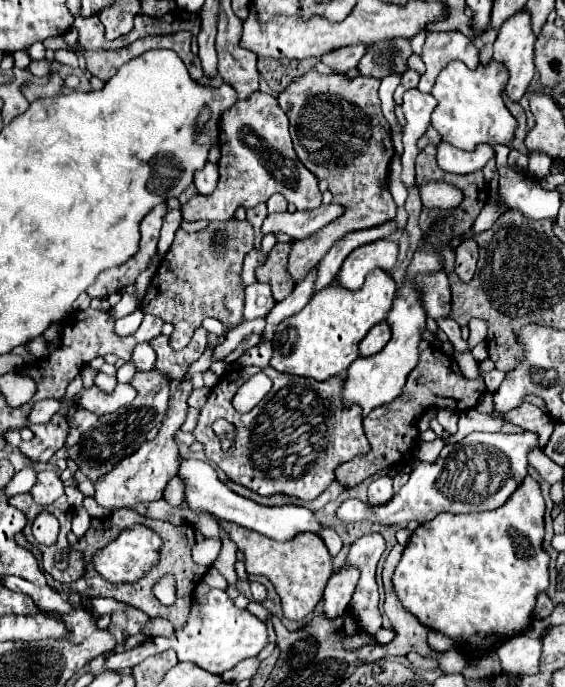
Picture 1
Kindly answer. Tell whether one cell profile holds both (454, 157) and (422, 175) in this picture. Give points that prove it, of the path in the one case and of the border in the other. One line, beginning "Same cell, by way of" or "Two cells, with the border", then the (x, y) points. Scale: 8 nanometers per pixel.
Two cells, with the border (436, 146), (436, 150), (438, 150), (438, 152), (436, 152), (436, 162), (438, 163), (440, 170), (443, 171)

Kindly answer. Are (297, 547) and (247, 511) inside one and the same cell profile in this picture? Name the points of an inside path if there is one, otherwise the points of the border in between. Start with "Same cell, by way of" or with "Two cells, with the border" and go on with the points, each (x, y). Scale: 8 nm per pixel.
Two cells, with the border (231, 522), (248, 530), (259, 532), (268, 538), (276, 539), (278, 542), (287, 542), (295, 538), (296, 534), (310, 532)

